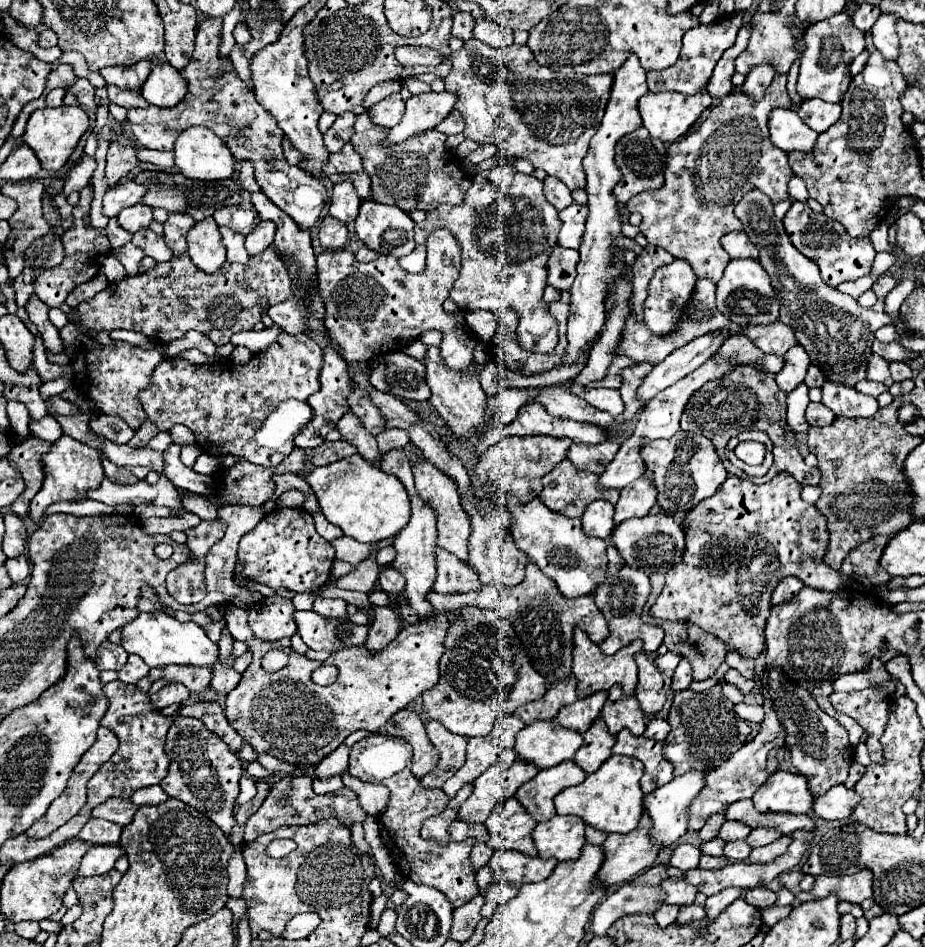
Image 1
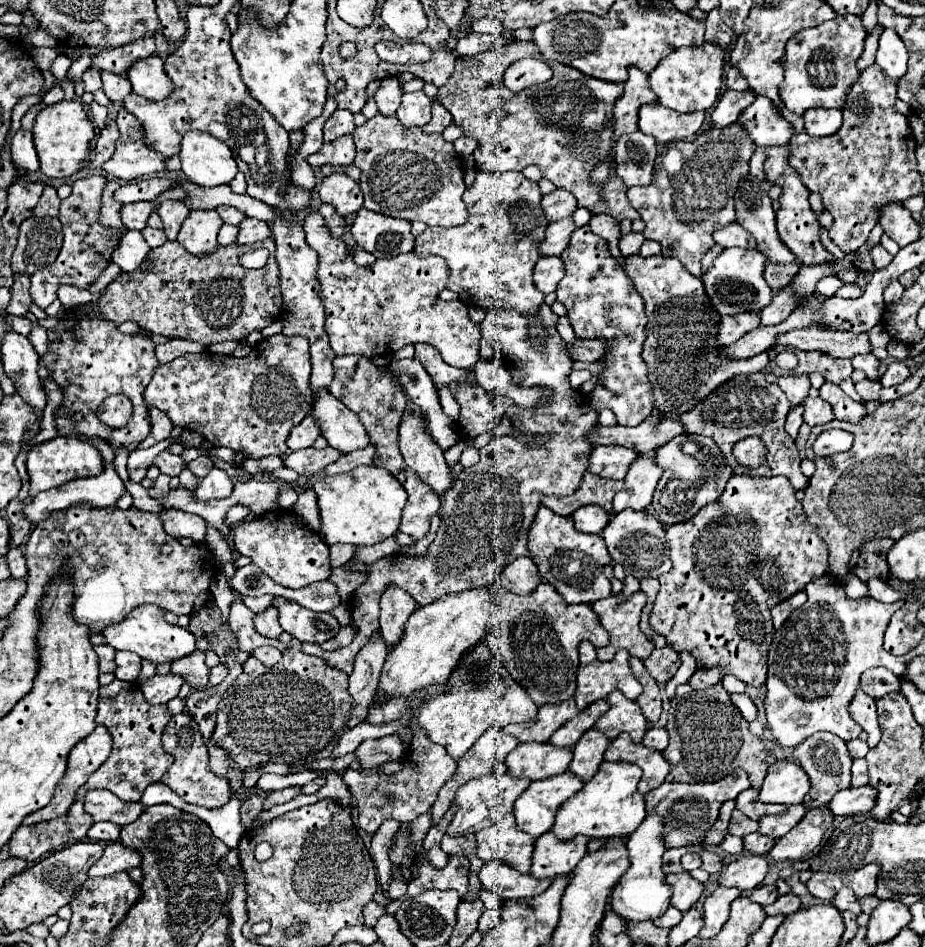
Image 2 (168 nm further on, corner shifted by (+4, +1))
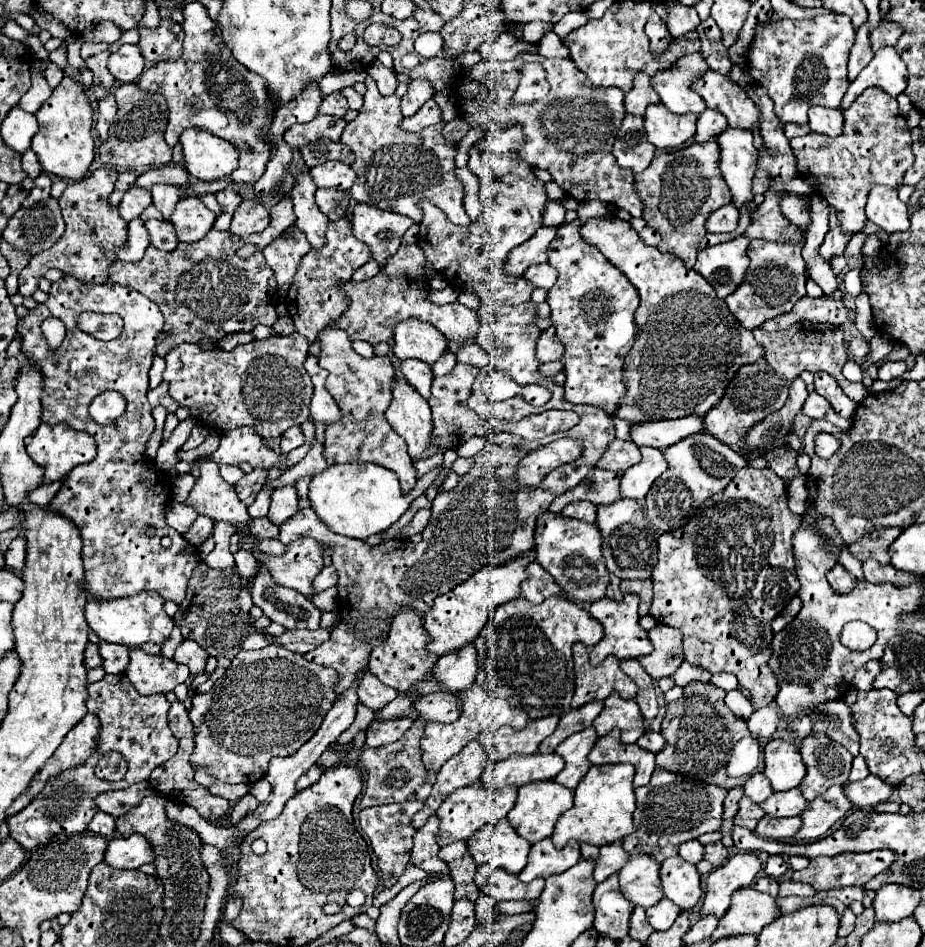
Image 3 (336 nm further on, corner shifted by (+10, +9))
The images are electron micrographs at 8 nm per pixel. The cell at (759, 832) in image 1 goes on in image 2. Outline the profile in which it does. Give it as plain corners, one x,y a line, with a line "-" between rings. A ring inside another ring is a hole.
790,805
788,811
782,815
766,815
760,819
758,833
774,837
774,839
784,837
804,817
804,813
806,813
804,805

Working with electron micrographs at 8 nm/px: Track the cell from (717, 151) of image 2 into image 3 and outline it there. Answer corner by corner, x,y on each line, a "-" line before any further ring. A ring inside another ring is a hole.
712,139
704,145
694,143
680,151
664,151
652,159
646,171
636,175
636,191
646,205
642,217
648,227
662,235
658,249
674,253
688,269
692,269
698,245
706,235
704,223
708,215
732,201
730,189
718,169
718,157
718,141

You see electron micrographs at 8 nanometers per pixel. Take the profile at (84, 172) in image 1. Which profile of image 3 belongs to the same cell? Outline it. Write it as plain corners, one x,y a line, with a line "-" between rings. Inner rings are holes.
108,93
106,97
102,97
102,99
100,99
100,105
98,105
96,131
98,131
98,135
100,135
100,139
102,139
102,141
108,137
108,127
112,125
114,115
116,115
116,101
114,101
114,95
112,95
112,93

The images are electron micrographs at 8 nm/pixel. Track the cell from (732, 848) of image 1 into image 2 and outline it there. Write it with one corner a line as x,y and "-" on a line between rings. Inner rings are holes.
750,833
750,835
746,835
742,841
744,841
744,851
746,851
746,853
754,853
754,855
768,853
768,851
772,849
772,845
774,845
774,839
764,837
764,835
760,835
760,833

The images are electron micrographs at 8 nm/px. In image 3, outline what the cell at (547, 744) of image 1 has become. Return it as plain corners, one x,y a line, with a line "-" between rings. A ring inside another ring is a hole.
556,753
548,755
530,755
530,757
510,757
506,761
496,763
492,769
486,767
482,775
482,783
486,789
500,789
504,785
522,787
536,781
550,781
564,769
564,761

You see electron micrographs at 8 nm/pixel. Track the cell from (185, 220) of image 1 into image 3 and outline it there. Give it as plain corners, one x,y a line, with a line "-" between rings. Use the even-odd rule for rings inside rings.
154,185
152,199
154,199
154,205
162,211
164,219
168,221
170,215
174,213
176,203
180,201
180,189
176,185

